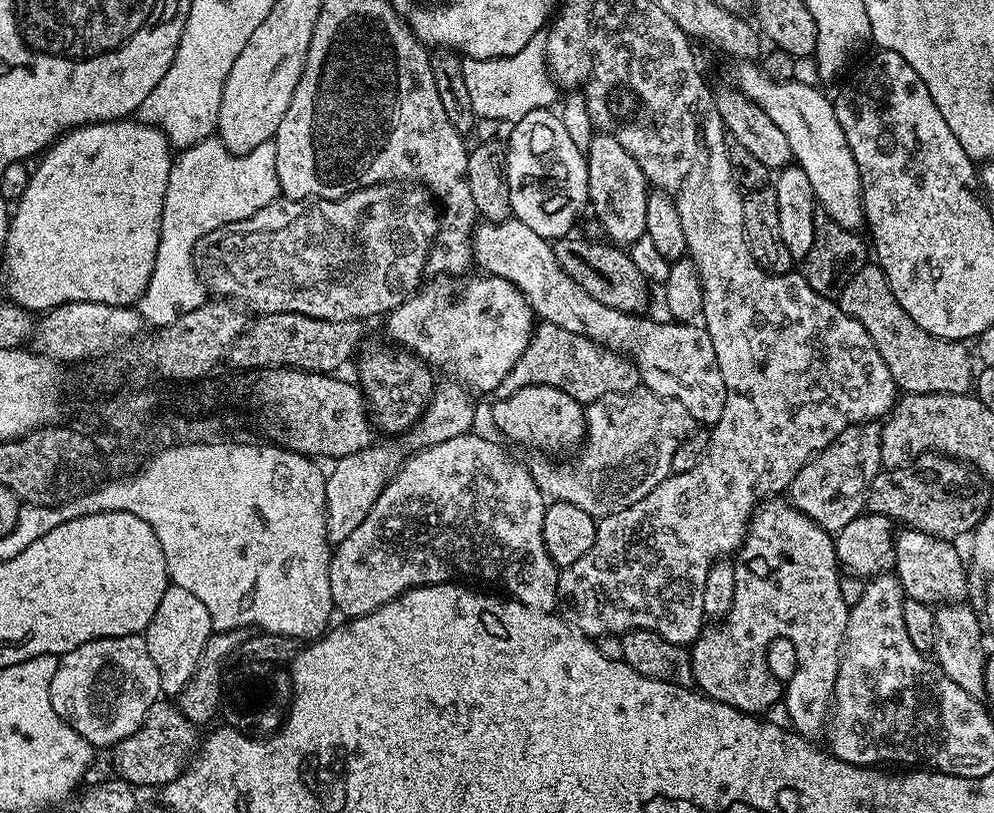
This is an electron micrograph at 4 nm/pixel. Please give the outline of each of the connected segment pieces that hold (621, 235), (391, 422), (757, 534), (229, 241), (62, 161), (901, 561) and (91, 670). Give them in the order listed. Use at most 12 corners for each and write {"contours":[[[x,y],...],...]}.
{"contours":[[[612,136],[586,153],[588,203],[607,239],[646,233],[650,185]],[[372,344],[360,356],[370,419],[403,434],[432,400],[415,352]],[[755,505],[734,596],[690,645],[692,684],[768,704],[766,648],[798,652],[791,727],[825,731],[849,606],[833,537]],[[427,187],[271,200],[193,246],[253,313],[358,320],[421,287]],[[139,119],[63,133],[15,201],[4,292],[132,306],[173,149]],[[895,533],[894,575],[907,599],[939,606],[968,588],[951,540]],[[143,635],[59,657],[56,713],[111,749],[161,699]]]}

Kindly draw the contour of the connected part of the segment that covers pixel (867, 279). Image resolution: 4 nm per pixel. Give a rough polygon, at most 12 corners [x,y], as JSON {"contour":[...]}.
{"contour":[[866,262],[840,308],[864,327],[904,394],[967,393],[963,343],[918,326]]}

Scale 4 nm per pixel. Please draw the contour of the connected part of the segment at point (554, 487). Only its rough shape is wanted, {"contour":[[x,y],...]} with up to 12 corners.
{"contour":[[647,390],[587,405],[572,464],[526,467],[549,501],[597,518],[640,500],[687,439]]}

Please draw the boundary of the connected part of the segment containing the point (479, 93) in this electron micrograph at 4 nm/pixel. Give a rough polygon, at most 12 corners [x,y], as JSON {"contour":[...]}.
{"contour":[[546,35],[513,56],[465,59],[481,120],[515,122],[551,109]]}

